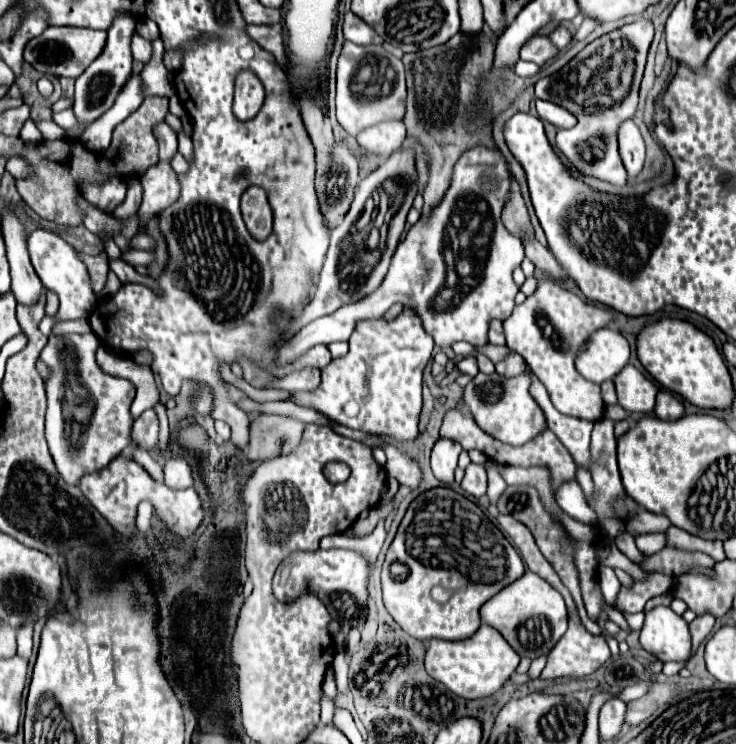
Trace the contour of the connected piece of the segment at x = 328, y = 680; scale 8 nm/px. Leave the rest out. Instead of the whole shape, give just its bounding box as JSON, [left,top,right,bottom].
[324,666,337,702]

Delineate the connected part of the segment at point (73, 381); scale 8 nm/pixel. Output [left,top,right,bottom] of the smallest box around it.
[40,332,136,484]

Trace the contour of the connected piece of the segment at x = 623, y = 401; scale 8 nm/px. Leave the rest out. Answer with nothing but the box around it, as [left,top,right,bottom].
[614,364,660,414]

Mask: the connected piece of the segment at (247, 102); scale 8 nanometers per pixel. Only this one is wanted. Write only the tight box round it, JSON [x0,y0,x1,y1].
[234,72,264,120]

